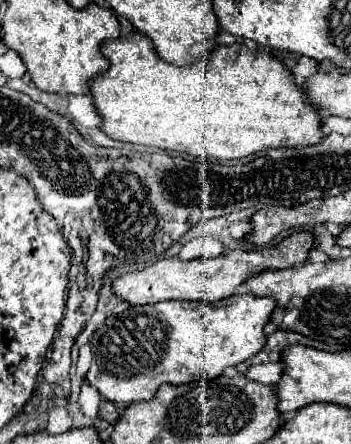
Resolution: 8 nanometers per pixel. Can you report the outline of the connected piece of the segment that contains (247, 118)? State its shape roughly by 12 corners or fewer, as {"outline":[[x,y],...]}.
{"outline":[[139,32],[91,82],[115,140],[235,160],[313,146],[269,52],[175,66]]}

